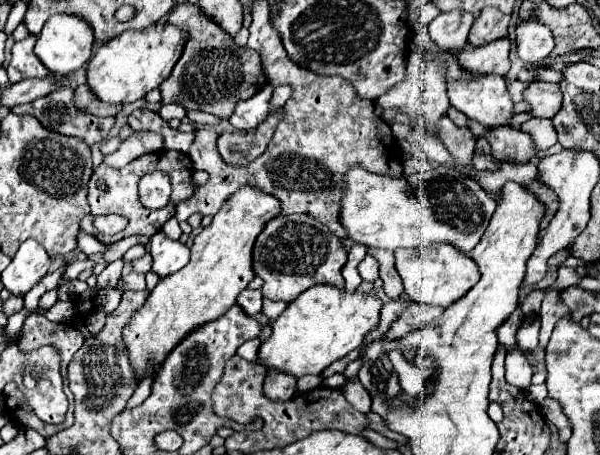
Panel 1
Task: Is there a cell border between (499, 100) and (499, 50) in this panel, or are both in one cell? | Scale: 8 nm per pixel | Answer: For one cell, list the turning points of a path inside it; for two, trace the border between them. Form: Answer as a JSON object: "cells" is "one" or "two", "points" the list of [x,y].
{"cells":"two","points":[[456,53],[459,65],[463,68],[463,71],[475,73],[475,75],[495,74],[505,77]]}

